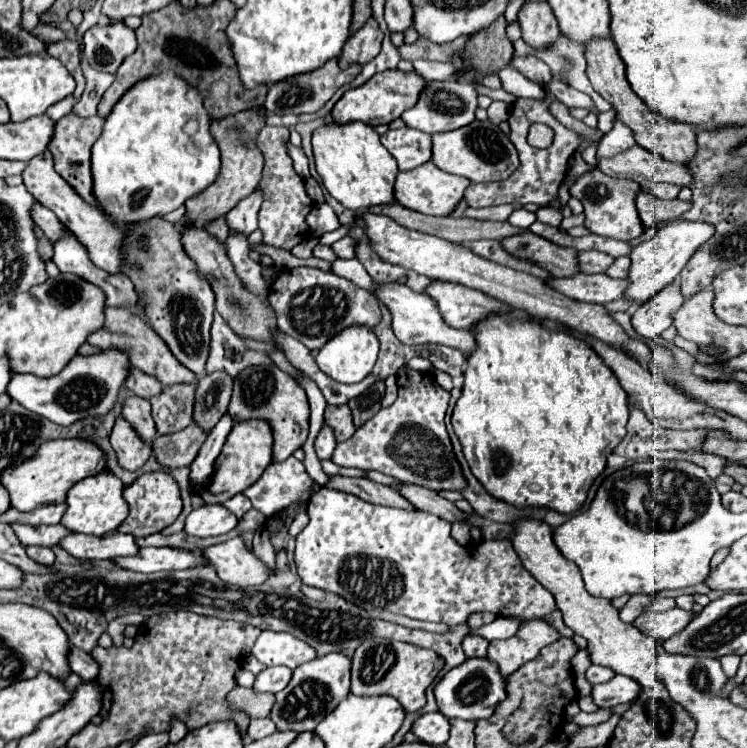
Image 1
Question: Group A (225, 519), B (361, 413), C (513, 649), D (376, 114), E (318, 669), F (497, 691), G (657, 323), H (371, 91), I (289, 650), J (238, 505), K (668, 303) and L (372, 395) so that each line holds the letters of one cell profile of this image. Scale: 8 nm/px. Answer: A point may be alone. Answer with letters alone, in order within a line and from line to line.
A
B L
C
D H
E
F
G K
I
J

